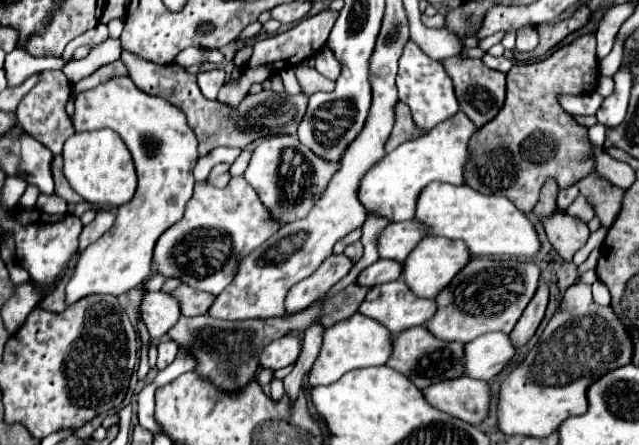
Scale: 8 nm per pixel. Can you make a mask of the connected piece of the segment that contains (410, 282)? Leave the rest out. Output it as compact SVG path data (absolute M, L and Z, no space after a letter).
M422 238L402 262L402 280L416 296L434 298L442 288L446 288L446 284L450 284L450 280L466 266L468 260L470 252L466 252L466 246L460 244L460 240L452 242L446 238Z

